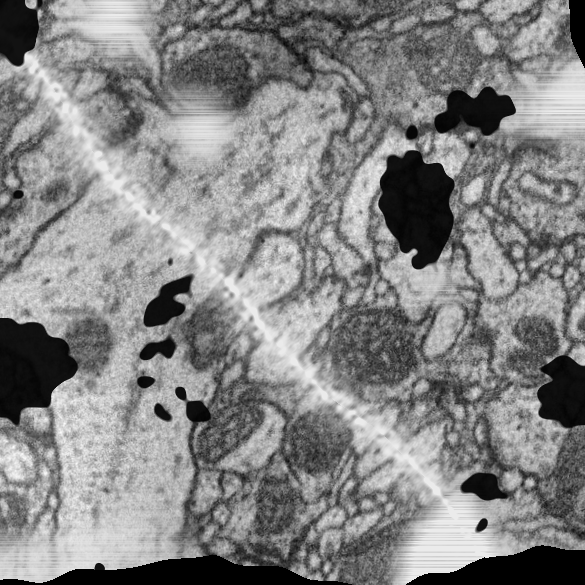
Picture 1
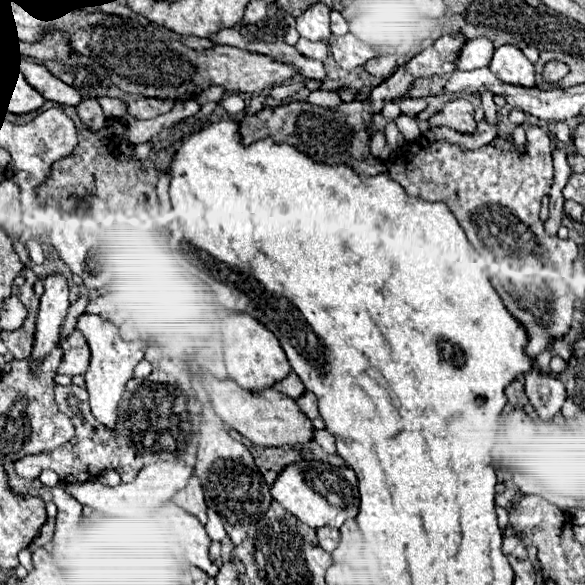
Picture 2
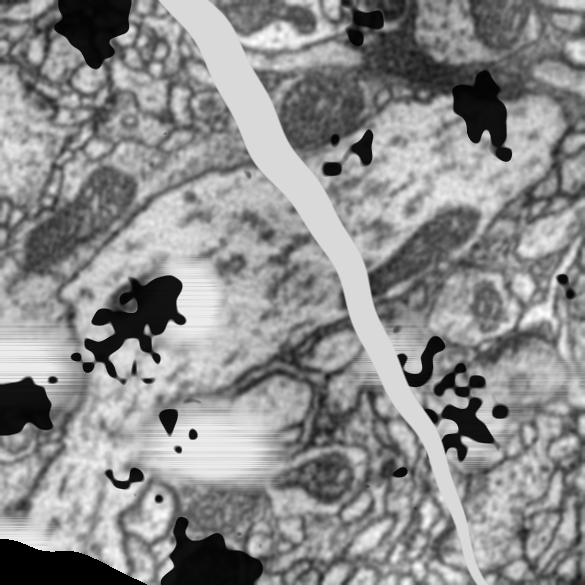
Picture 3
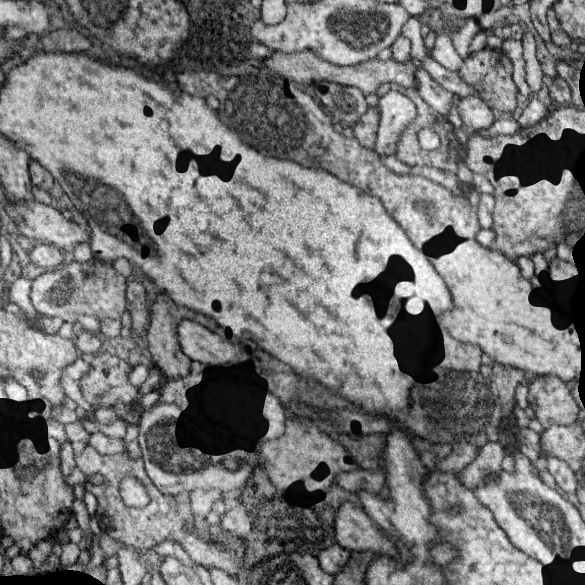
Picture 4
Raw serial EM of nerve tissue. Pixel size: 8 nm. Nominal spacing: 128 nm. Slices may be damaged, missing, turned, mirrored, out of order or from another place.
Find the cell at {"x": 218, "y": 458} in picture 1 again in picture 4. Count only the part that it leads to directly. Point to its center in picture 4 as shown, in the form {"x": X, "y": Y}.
{"x": 355, "y": 532}

